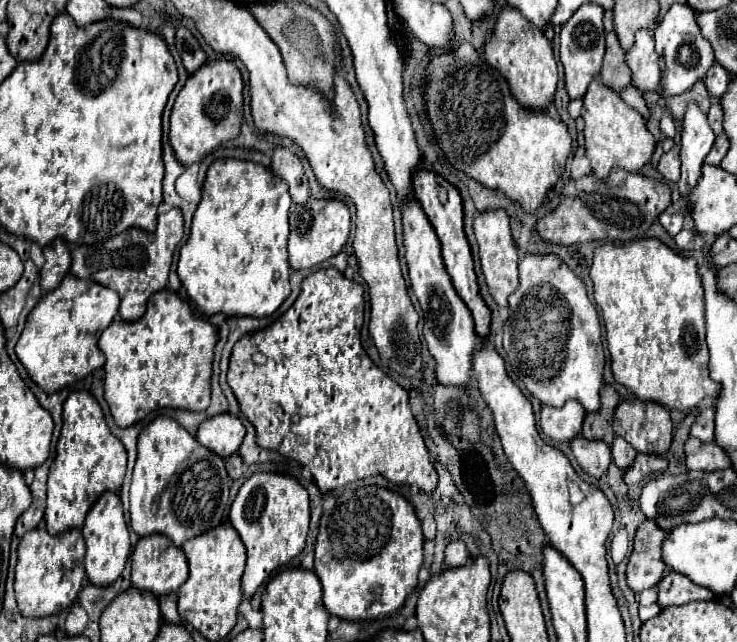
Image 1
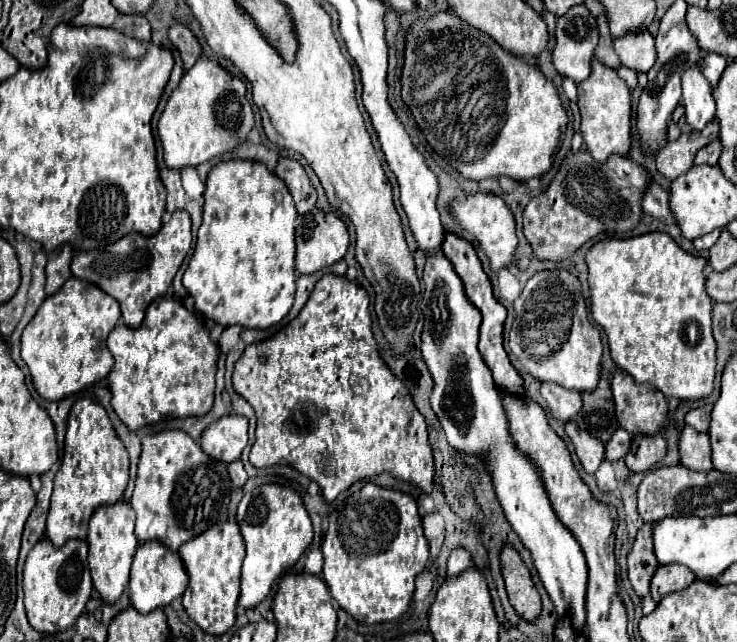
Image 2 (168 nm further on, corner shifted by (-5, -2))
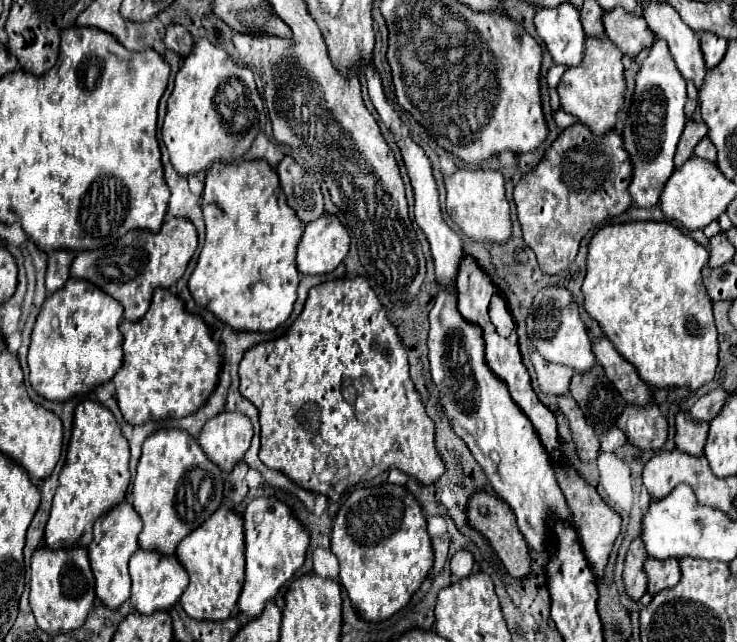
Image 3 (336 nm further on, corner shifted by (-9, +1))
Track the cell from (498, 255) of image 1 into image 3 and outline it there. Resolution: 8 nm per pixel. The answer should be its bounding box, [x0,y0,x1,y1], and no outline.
[445,169,511,243]

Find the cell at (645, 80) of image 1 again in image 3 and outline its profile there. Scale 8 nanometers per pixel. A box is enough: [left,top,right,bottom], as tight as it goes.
[603,7,655,57]

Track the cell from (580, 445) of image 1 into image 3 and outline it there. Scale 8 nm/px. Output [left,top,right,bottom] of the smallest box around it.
[557,395,601,461]

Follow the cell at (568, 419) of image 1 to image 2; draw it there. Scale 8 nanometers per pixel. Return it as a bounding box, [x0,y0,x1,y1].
[539,382,581,422]

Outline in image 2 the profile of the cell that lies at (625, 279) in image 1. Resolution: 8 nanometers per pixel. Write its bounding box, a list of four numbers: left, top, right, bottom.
[587,232,715,400]

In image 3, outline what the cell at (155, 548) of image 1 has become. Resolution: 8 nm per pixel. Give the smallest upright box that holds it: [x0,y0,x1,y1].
[129,549,189,615]

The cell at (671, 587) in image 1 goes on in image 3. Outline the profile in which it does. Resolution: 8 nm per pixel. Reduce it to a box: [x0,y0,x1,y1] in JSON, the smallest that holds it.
[645,557,681,595]

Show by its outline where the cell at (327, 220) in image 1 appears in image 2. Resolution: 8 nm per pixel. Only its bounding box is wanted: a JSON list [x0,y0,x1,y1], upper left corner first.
[295,208,349,274]

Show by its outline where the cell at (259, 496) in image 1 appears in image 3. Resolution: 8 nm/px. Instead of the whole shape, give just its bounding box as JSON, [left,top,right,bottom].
[239,497,309,619]

